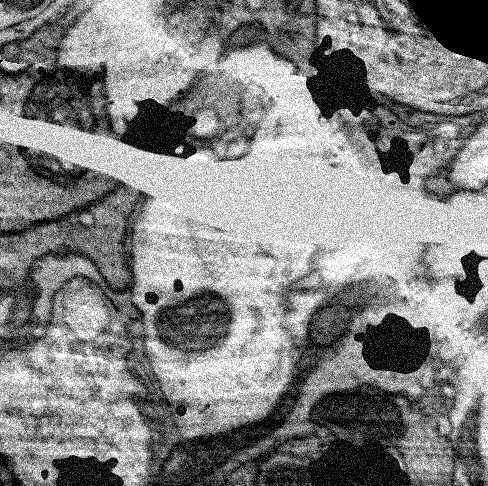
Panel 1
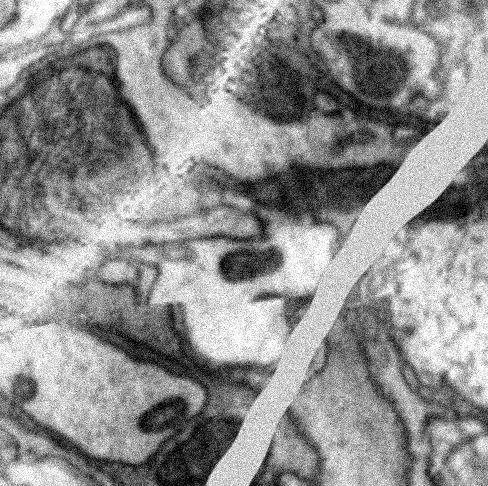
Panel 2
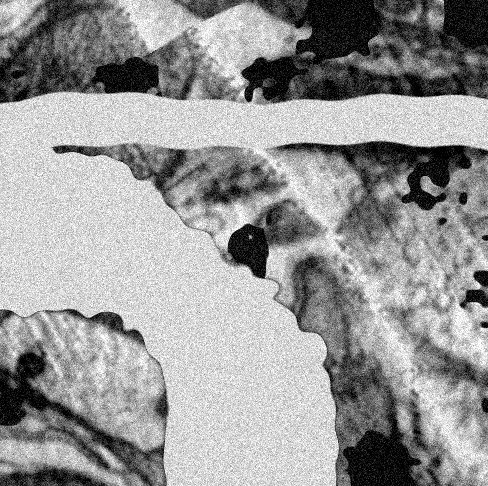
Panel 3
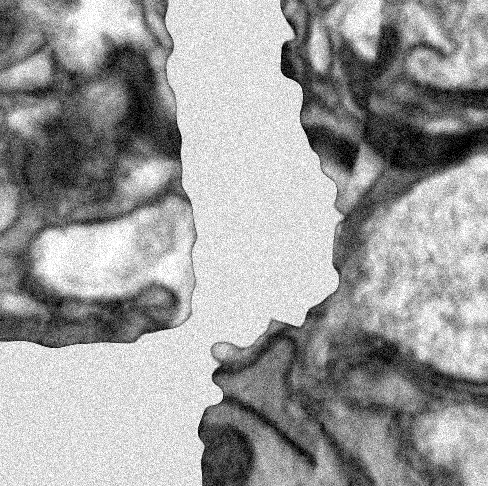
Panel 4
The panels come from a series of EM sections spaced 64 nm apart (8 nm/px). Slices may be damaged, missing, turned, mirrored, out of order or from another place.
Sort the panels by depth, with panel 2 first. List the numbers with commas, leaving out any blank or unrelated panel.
2, 3, 4, 1

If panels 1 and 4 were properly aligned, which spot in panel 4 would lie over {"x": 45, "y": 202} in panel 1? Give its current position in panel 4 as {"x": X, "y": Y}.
{"x": 268, "y": 447}

